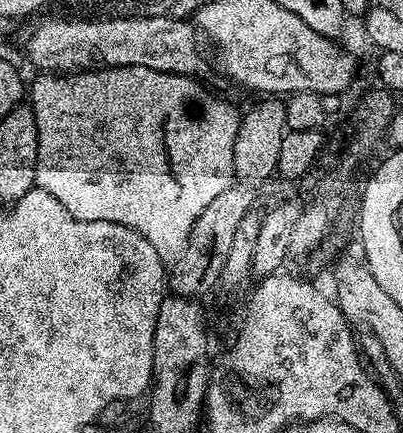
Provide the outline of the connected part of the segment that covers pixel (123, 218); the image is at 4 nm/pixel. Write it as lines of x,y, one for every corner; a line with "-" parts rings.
126,66
124,68
98,68
84,72
74,72
67,75
41,72
36,75
33,86
28,87
28,97
31,99
33,111
36,114
36,124
39,128
39,160
37,161
36,185
40,189
51,192
71,216
79,220
111,220
115,224
123,224
139,236
146,238
151,248
159,252
166,264
176,262
177,258
187,248
187,236
191,236
193,221
205,211
229,186
234,185
233,157
235,156
235,136
239,132
241,114
225,98
212,94
205,86
197,83
196,77
187,74
164,74
154,70
144,70
141,66

